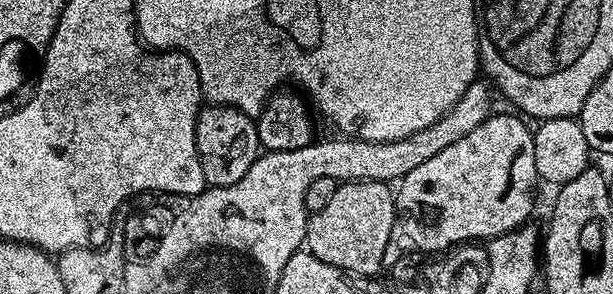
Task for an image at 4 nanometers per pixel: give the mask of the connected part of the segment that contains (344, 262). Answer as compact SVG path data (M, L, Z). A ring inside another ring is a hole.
M363 179L339 182L328 205L307 218L305 250L354 275L377 276L384 267L384 253L392 247L394 197L388 183Z

